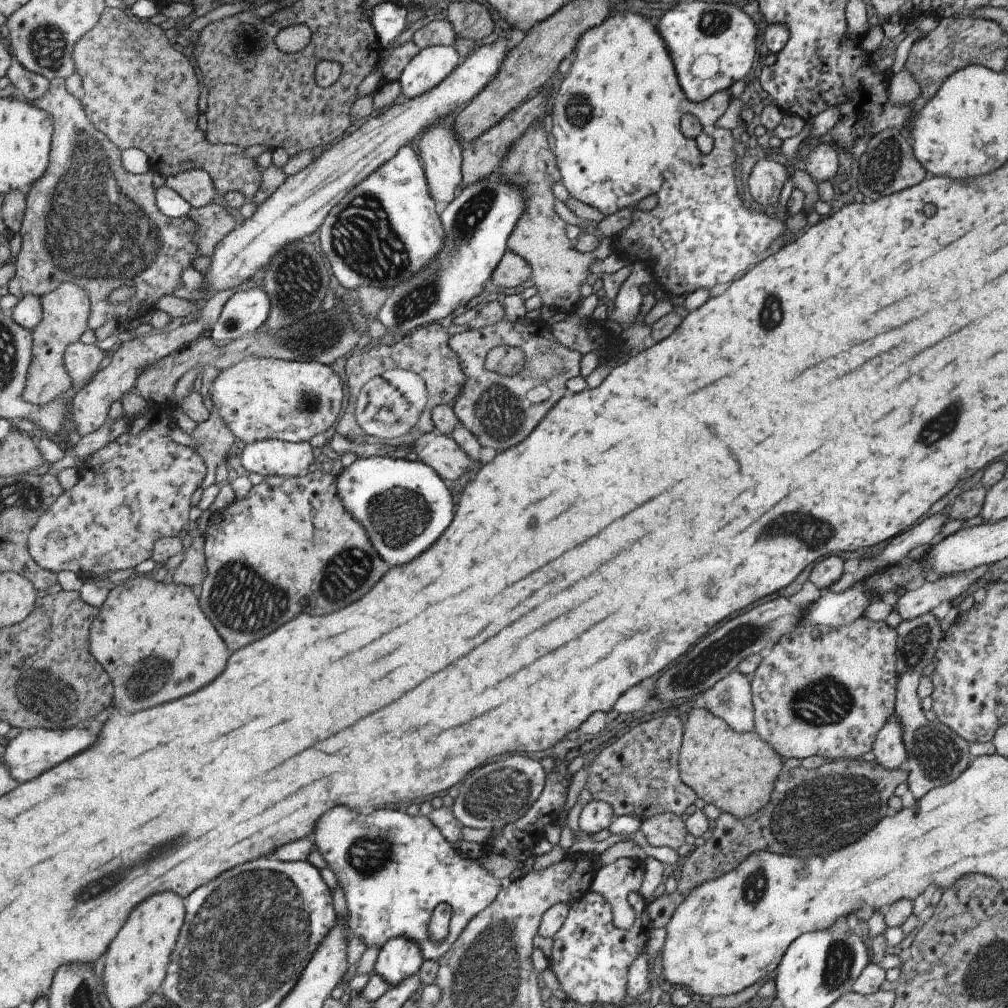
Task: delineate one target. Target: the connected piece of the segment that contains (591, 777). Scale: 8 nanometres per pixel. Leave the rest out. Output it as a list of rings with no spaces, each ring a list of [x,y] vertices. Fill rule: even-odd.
[[[673,714],[652,718],[631,728],[615,742],[601,747],[587,771],[584,788],[591,798],[607,802],[614,817],[637,816],[646,820],[659,813],[689,813],[696,795],[679,779],[678,752],[683,724]]]

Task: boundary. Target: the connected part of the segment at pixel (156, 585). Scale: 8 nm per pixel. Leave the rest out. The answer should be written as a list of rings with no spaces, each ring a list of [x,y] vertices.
[[[143,575],[131,577],[121,586],[111,587],[109,598],[91,628],[91,652],[115,682],[119,690],[119,708],[123,708],[123,712],[147,710],[193,694],[211,684],[227,668],[231,652],[227,654],[227,644],[203,612],[199,590],[195,590],[174,584],[171,580],[159,582]]]

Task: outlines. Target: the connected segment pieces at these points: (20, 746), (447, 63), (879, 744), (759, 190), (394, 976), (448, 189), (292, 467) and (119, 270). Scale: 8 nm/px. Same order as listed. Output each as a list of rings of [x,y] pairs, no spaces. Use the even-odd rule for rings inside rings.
[[[35,728],[21,731],[15,738],[8,742],[4,753],[4,763],[10,768],[11,776],[15,776],[19,782],[29,782],[41,776],[43,772],[51,770],[53,766],[85,752],[97,742],[97,734],[87,728],[65,728],[63,730],[51,730],[47,728]]]
[[[452,45],[433,46],[411,60],[400,79],[402,88],[400,98],[409,99],[423,96],[443,83],[451,72],[460,66],[463,58]]]
[[[895,713],[887,718],[887,724],[877,732],[872,742],[874,762],[883,770],[897,770],[903,768],[907,759],[907,752],[901,740],[901,726],[895,718]]]
[[[764,159],[749,162],[745,174],[750,195],[755,202],[765,203],[765,206],[776,204],[781,187],[789,178],[784,165]]]
[[[399,936],[380,950],[374,971],[383,976],[391,988],[399,988],[399,984],[407,982],[411,976],[419,975],[424,963],[419,944],[415,940]]]
[[[449,116],[447,120],[441,120],[439,124],[427,128],[427,132],[423,134],[418,143],[431,194],[441,208],[453,203],[453,200],[456,200],[461,191],[460,189],[463,187],[463,145],[459,144],[459,138],[457,138],[457,134],[453,130],[456,118]]]
[[[280,439],[246,444],[239,456],[246,471],[264,477],[301,477],[314,469],[317,462],[313,446],[309,442],[297,443]]]
[[[63,78],[51,80],[49,92],[31,104],[54,117],[54,156],[50,170],[26,198],[26,214],[20,232],[22,248],[16,260],[17,274],[8,284],[9,293],[19,300],[23,296],[43,298],[63,282],[75,282],[90,293],[92,330],[111,320],[124,326],[135,320],[141,308],[155,308],[161,296],[173,294],[184,286],[183,272],[192,268],[193,260],[201,255],[195,244],[197,224],[188,215],[171,218],[158,208],[157,193],[153,188],[154,170],[143,175],[127,172],[122,164],[123,151],[87,117],[82,102],[67,92]],[[123,286],[133,286],[135,294],[125,302],[113,302],[111,294]]]

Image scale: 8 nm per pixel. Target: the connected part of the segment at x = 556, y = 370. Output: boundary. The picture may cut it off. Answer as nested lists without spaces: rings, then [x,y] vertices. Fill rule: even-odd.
[[[505,319],[494,327],[469,329],[451,337],[451,348],[459,354],[463,369],[467,372],[466,391],[452,406],[460,423],[481,442],[483,447],[501,453],[522,444],[523,440],[531,436],[533,428],[546,417],[546,413],[559,400],[570,394],[567,384],[571,384],[571,378],[583,372],[583,368],[579,368],[583,354],[559,344],[555,336],[552,336],[551,329],[552,325],[542,320],[533,321],[531,324],[522,324],[521,321],[511,324]],[[509,326],[515,326],[511,340],[505,338]],[[505,345],[521,348],[529,358],[526,368],[516,376],[494,373],[487,367],[490,351]]]

